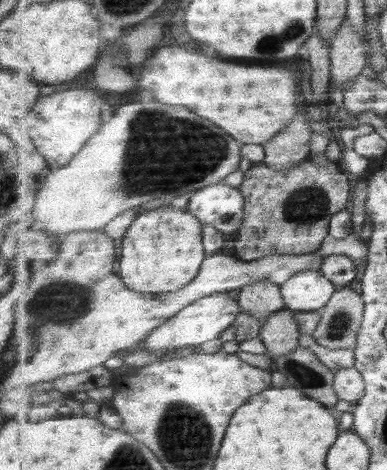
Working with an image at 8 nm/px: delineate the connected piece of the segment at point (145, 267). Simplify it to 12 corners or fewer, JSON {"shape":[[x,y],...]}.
{"shape":[[165,206],[123,239],[120,275],[175,292],[208,257],[204,222]]}

